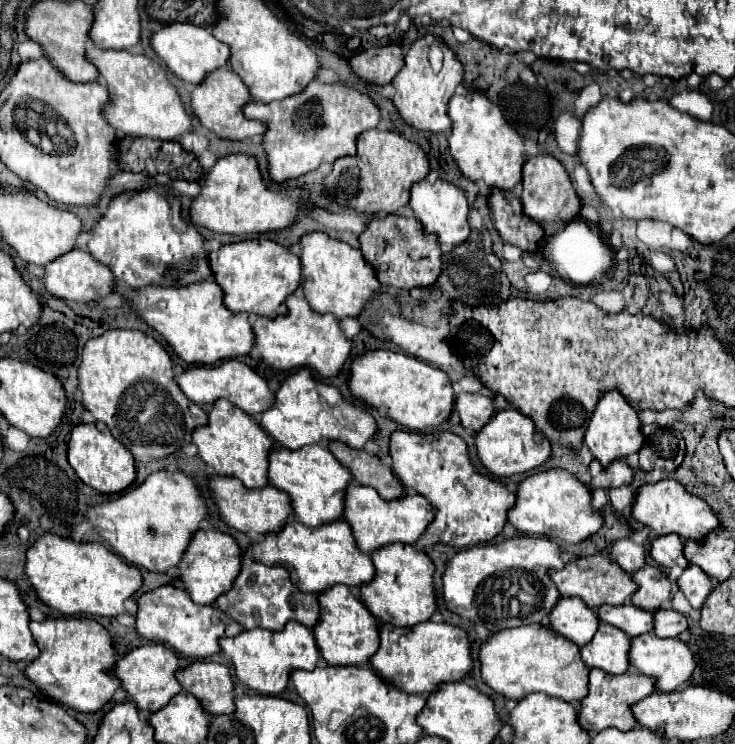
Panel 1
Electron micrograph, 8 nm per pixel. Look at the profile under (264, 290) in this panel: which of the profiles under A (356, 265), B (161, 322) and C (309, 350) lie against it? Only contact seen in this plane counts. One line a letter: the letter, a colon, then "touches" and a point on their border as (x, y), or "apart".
A: touches (301, 271)
B: touches (225, 303)
C: touches (278, 313)

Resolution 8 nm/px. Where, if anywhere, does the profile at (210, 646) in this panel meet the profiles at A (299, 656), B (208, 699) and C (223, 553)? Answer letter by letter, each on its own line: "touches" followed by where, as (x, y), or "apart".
A: touches (228, 636)
B: touches (200, 659)
C: touches (193, 600)

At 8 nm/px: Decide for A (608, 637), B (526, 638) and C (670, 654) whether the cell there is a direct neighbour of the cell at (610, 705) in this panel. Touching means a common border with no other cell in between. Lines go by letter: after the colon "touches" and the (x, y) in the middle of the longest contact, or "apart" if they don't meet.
A: touches (610, 673)
B: touches (588, 688)
C: touches (648, 676)

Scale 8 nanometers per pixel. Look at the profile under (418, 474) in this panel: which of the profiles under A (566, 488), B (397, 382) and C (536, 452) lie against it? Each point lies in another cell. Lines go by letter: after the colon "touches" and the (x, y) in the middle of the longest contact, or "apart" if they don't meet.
A: touches (512, 507)
B: touches (419, 431)
C: touches (496, 477)

